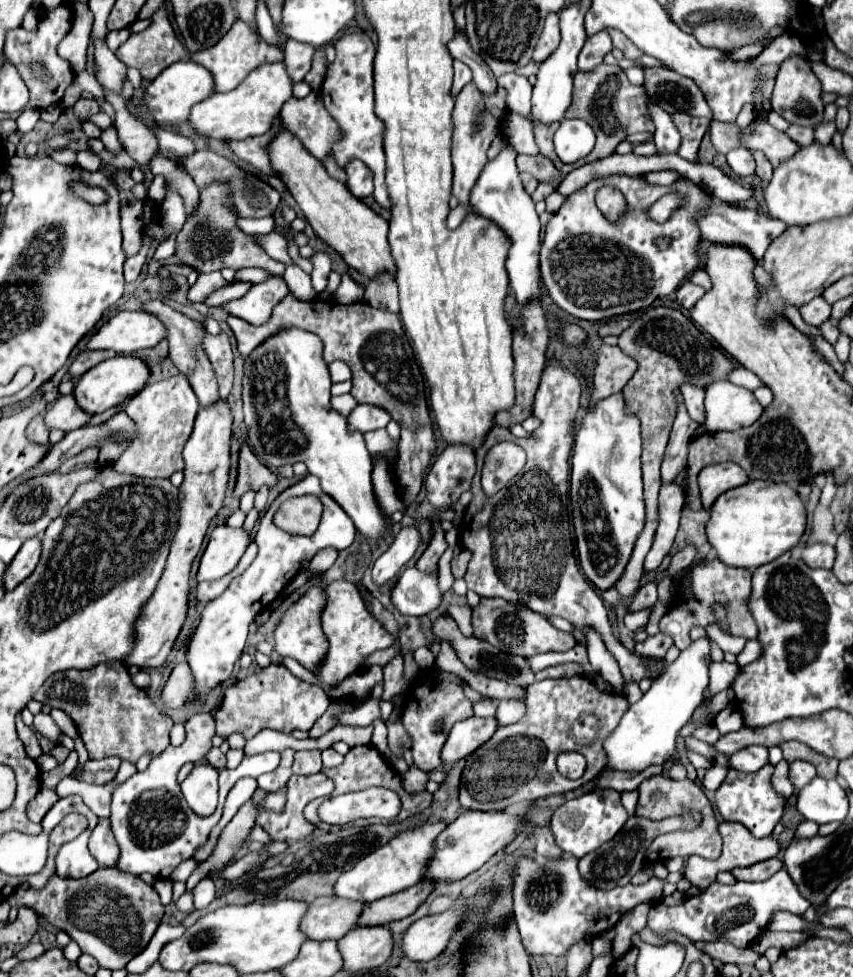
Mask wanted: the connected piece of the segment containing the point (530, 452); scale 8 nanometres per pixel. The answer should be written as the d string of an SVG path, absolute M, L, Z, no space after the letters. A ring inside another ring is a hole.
M550 361L542 373L534 399L534 413L540 419L540 427L528 439L512 439L512 443L526 451L526 465L522 471L498 493L486 495L480 487L482 465L478 465L478 473L472 481L474 497L458 527L460 545L472 551L464 579L468 589L476 591L480 597L502 597L526 605L544 617L564 617L580 631L596 629L602 635L606 649L618 661L624 681L640 683L642 679L656 679L664 673L664 663L662 659L628 651L612 635L608 611L592 583L580 571L572 545L568 475L580 393L580 381L558 361Z

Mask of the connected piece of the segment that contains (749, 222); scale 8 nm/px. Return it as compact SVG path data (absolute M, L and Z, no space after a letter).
M716 197L712 201L710 211L712 213L708 213L706 217L700 219L700 229L702 229L704 239L712 241L712 243L718 243L718 245L742 245L742 247L748 247L748 251L752 253L752 257L756 261L762 259L768 245L776 237L780 237L780 233L784 233L784 229L786 229L786 225L782 221L772 219L766 213L754 211L754 209L740 209L740 207L734 207L730 203L724 203L724 201L716 199Z

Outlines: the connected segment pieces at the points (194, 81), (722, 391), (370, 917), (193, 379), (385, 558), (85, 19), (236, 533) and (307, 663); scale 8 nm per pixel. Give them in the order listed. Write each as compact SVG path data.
M178 61L178 63L172 63L156 79L148 83L148 87L144 89L144 107L158 125L180 125L188 121L188 113L192 105L212 95L212 91L214 91L214 85L208 69L204 69L194 61Z
M716 381L706 387L704 407L704 427L708 431L736 431L748 427L764 411L752 391L732 385L730 381Z
M422 881L392 897L384 897L380 901L366 903L360 913L360 919L356 921L356 927L388 925L392 921L404 919L404 917L412 915L422 901L426 901L426 897L430 895L432 889L434 889L434 885L430 881Z
M150 299L146 303L142 303L142 311L148 313L148 315L154 315L158 317L164 327L168 329L168 343L170 343L170 361L178 367L178 371L182 375L188 377L196 397L198 397L198 403L200 407L208 407L208 405L214 405L220 397L218 397L218 385L216 385L216 377L214 377L214 371L212 371L212 365L206 357L206 353L202 351L202 335L204 335L204 327L196 325L196 321L192 321L190 317L174 311L172 307L168 307L166 303L158 301L158 299Z
M404 527L390 545L390 549L376 559L372 569L372 581L376 585L386 585L396 575L400 575L408 559L418 549L418 543L420 543L420 533L414 527Z
M76 3L72 7L72 15L74 15L72 29L70 29L68 37L64 37L64 41L60 41L58 53L62 59L70 61L74 73L80 73L86 69L86 49L88 49L94 15L86 3Z
M218 525L210 533L208 547L200 559L196 581L216 581L230 573L246 547L250 545L250 535L244 529L232 529L228 525Z
M314 585L306 591L306 601L296 601L294 605L290 605L274 627L274 641L276 641L274 649L282 657L292 657L300 661L310 671L316 671L320 667L320 661L324 661L324 653L328 653L328 639L320 629L320 613L324 605L326 605L326 587Z

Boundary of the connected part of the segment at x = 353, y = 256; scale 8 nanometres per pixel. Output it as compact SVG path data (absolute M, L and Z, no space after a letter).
M276 115L272 123L272 131L276 137L272 139L272 145L268 147L268 157L272 161L272 169L276 169L278 177L284 181L292 197L296 199L298 207L302 209L306 221L312 225L314 233L328 243L336 253L342 255L342 259L348 263L348 267L358 269L364 277L372 279L378 271L390 271L396 273L390 247L388 247L388 221L382 219L378 213L374 213L368 205L364 205L360 199L352 197L348 193L348 187L336 179L332 179L322 161L316 161L288 129L282 125L282 117Z

